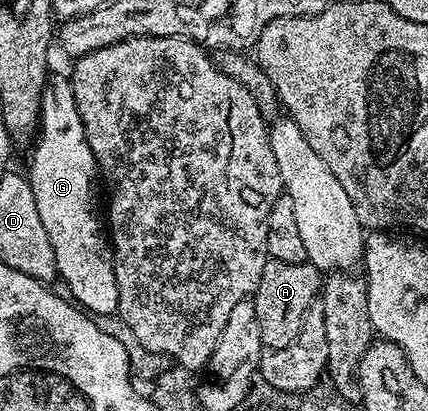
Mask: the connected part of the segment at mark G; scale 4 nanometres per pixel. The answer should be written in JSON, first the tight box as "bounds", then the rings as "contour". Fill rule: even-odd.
{"bounds":[27,82,119,317],"contour":[[[50,82],[46,86],[41,94],[41,117],[36,139],[37,148],[33,151],[33,164],[27,170],[27,178],[34,191],[40,220],[55,251],[60,282],[69,286],[68,294],[86,312],[97,317],[112,316],[119,301],[113,248],[110,236],[103,230],[102,220],[101,223],[97,220],[93,178],[96,180],[99,172],[75,105],[72,82]]]}

